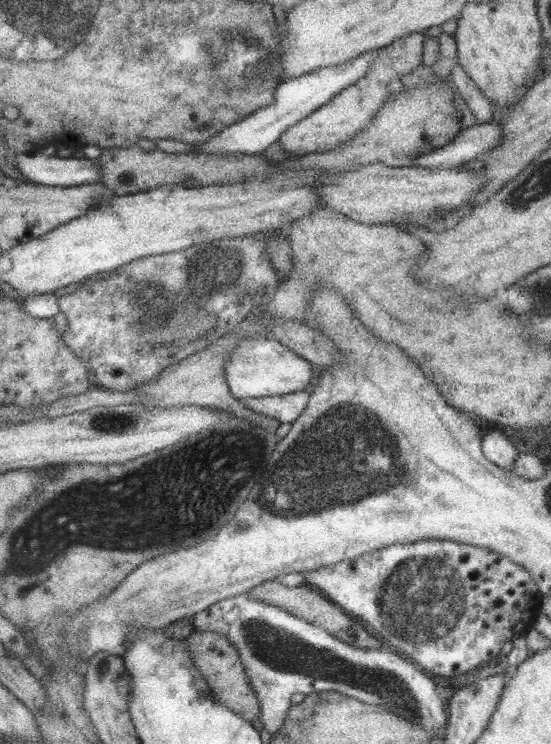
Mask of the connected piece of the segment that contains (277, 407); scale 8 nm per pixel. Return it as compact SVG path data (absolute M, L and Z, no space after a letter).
M299 390L299 392L289 392L279 396L260 396L238 400L255 413L267 414L280 423L291 423L305 410L308 393L305 390Z

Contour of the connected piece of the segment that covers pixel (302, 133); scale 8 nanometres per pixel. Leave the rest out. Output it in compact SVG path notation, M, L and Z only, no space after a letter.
M413 32L393 40L392 44L389 44L377 55L377 60L365 72L365 76L361 76L359 80L355 80L347 88L339 90L335 96L332 96L306 118L287 127L276 140L279 142L281 150L285 154L296 155L320 153L329 149L333 150L337 145L345 143L353 135L357 135L357 131L361 131L369 125L372 117L381 109L381 105L387 101L387 97L392 94L388 88L389 82L395 79L400 80L401 76L412 72L421 64L423 38L423 33Z

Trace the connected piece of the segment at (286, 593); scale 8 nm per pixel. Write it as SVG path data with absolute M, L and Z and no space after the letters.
M273 579L263 581L261 584L249 589L246 596L263 602L264 604L283 608L287 610L289 614L293 614L293 616L297 616L297 618L309 622L309 624L325 629L331 634L331 636L335 636L335 638L339 638L347 642L347 644L351 644L351 646L357 646L357 648L369 648L369 650L381 648L381 642L379 642L380 639L377 638L377 636L369 630L366 631L366 628L359 625L355 619L347 616L345 611L337 607L326 596L322 596L314 587L287 587L281 584L279 580Z

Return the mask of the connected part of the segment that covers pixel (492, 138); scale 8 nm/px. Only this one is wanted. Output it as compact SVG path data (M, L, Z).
M493 121L484 124L474 124L461 129L441 148L433 148L423 156L417 156L413 165L427 169L461 167L463 162L473 160L479 154L489 152L501 138L501 127Z

